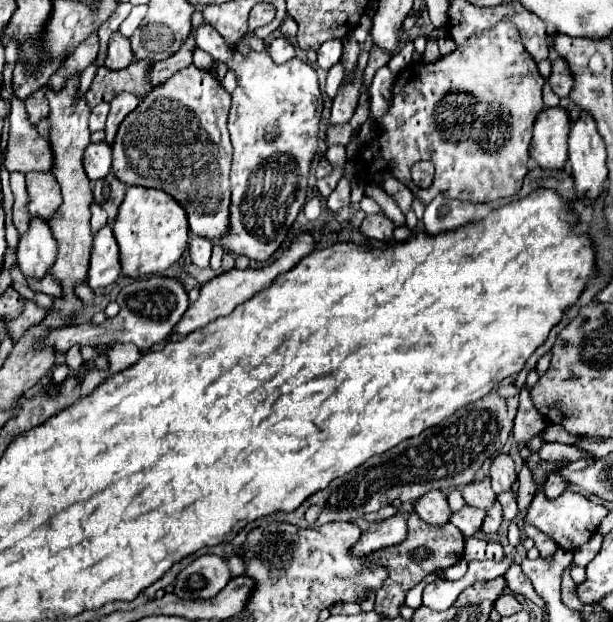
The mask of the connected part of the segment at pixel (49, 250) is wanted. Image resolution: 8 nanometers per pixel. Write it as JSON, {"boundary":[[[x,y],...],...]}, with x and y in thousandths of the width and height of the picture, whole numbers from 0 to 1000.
{"boundary":[[[55,347],[29,389],[29,428],[36,441],[69,447],[88,424],[91,408],[95,389],[82,370],[82,360],[72,350]]]}

